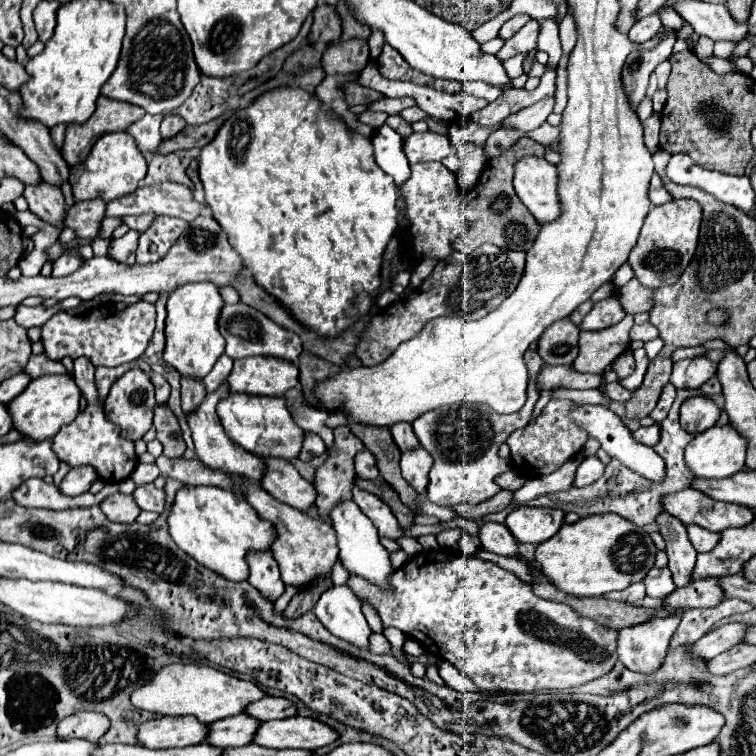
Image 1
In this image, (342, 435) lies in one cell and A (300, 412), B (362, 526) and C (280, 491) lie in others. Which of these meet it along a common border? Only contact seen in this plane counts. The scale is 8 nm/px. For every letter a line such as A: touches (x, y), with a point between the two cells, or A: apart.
A: touches (333, 441)
B: touches (336, 507)
C: touches (316, 493)

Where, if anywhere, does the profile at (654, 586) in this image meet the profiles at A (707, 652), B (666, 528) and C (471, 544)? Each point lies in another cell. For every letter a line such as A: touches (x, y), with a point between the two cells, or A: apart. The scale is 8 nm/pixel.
A: apart
B: touches (671, 576)
C: apart

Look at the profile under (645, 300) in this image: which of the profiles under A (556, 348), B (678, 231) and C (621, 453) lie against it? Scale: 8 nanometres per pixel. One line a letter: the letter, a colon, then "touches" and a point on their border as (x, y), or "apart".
A: apart
B: touches (643, 285)
C: apart

